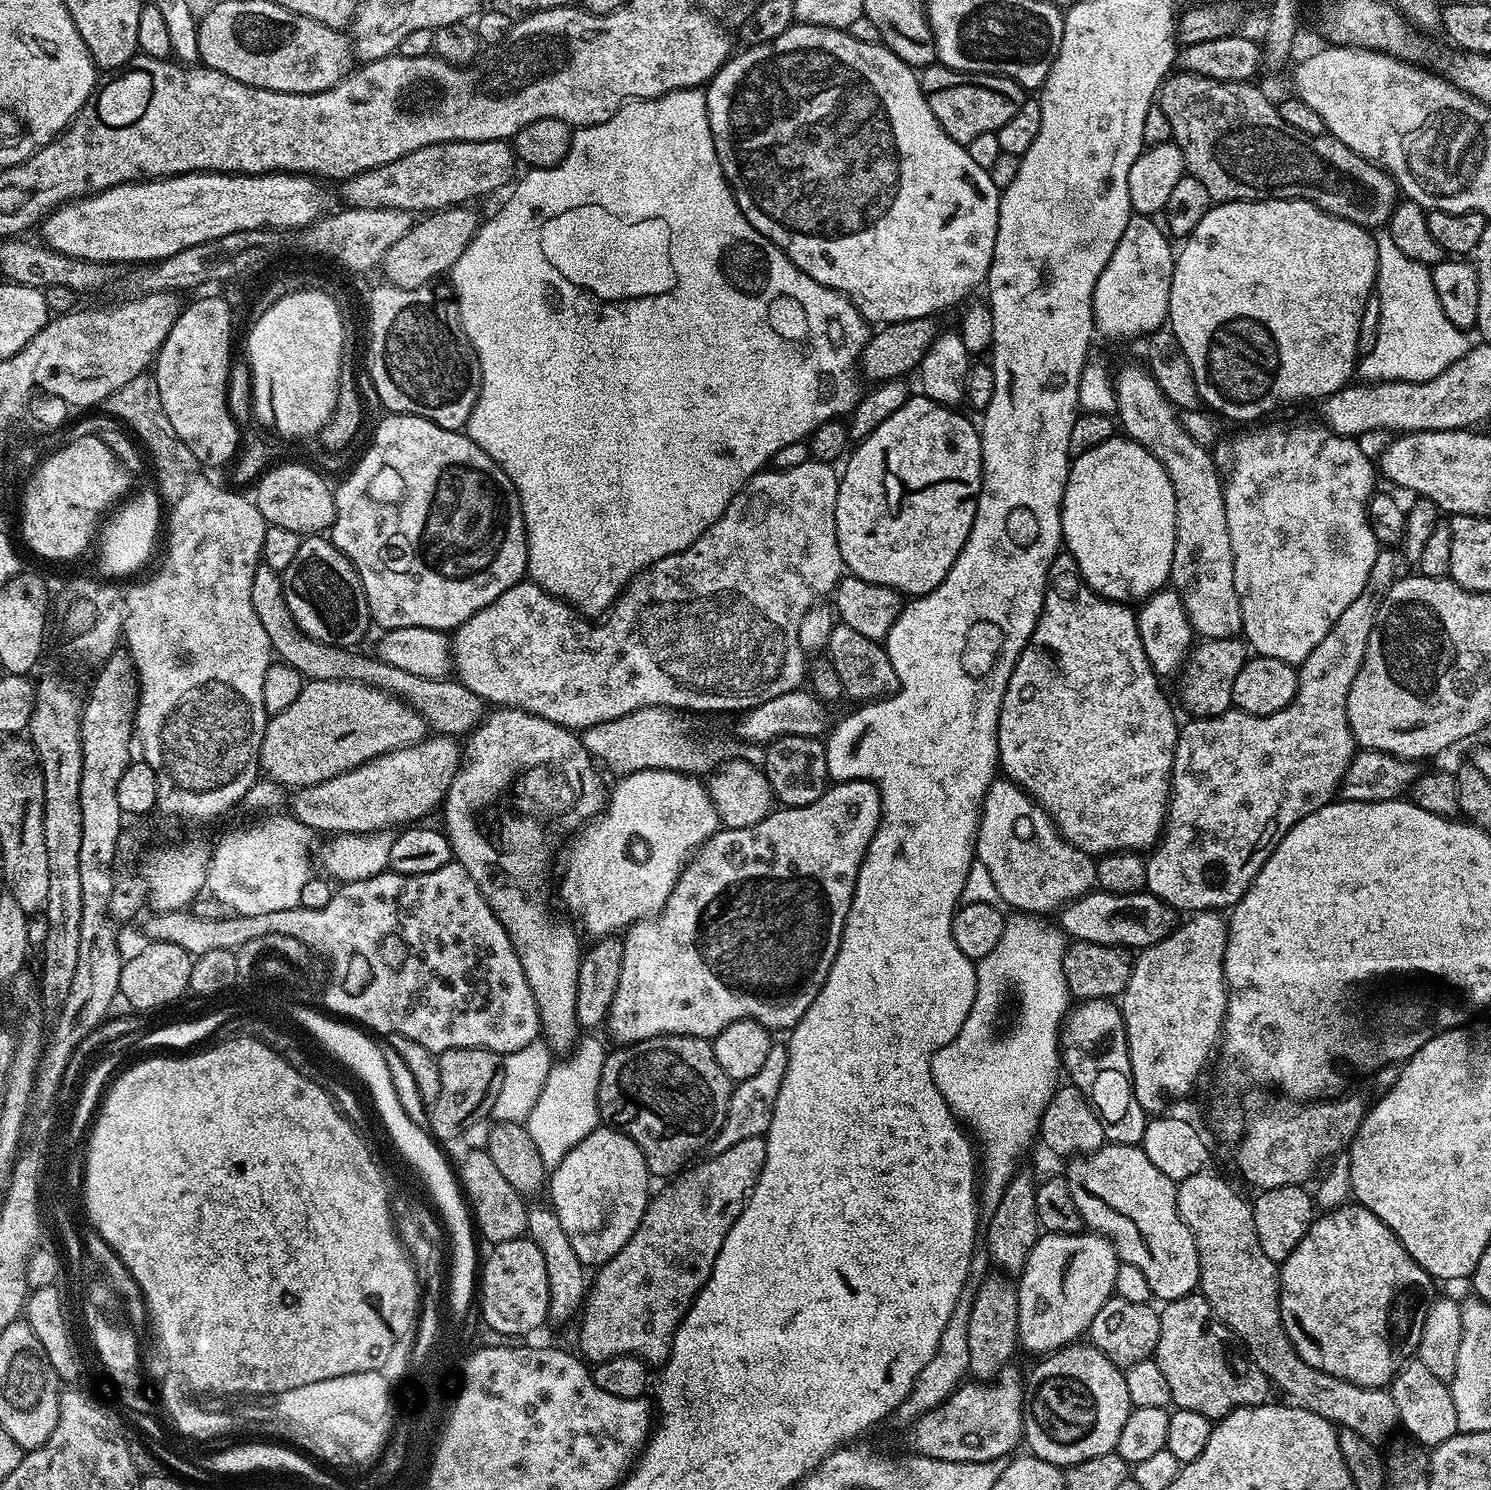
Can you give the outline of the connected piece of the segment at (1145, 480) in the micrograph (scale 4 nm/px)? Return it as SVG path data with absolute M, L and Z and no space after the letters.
M1117 434L1112 439L1102 442L1102 446L1094 446L1094 450L1086 450L1086 454L1075 457L1068 469L1068 481L1064 491L1064 502L1060 506L1062 518L1063 547L1074 558L1074 562L1080 571L1080 577L1084 583L1106 600L1113 602L1143 602L1154 593L1161 591L1169 583L1172 574L1172 559L1174 558L1174 546L1176 545L1176 499L1174 498L1174 486L1170 486L1170 478L1158 458L1147 452L1136 440L1129 440L1123 435Z

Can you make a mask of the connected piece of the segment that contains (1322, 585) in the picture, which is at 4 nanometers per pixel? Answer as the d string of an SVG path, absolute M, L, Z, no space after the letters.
M1323 423L1292 424L1287 428L1284 424L1268 424L1265 428L1252 426L1232 444L1232 473L1226 476L1224 484L1224 505L1226 506L1226 526L1230 530L1230 550L1234 562L1234 590L1240 599L1242 610L1243 639L1253 653L1270 658L1278 658L1282 662L1299 666L1308 657L1310 650L1326 638L1326 634L1342 618L1346 606L1364 592L1370 578L1370 566L1374 566L1378 545L1376 535L1368 521L1368 502L1377 487L1378 472L1374 460L1360 449L1361 441L1350 436L1340 436Z

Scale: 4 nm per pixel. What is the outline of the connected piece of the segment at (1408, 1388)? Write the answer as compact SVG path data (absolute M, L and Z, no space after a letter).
M1409 1362L1393 1378L1390 1391L1400 1415L1400 1424L1409 1432L1411 1439L1421 1446L1435 1446L1446 1442L1460 1431L1458 1413L1454 1410L1452 1389L1445 1381L1434 1378L1426 1366Z

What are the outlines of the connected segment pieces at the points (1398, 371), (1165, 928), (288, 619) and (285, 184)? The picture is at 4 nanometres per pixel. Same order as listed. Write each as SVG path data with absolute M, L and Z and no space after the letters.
M1380 230L1375 233L1374 239L1376 241L1376 287L1374 289L1375 295L1380 301L1380 329L1376 335L1374 342L1374 350L1367 353L1366 360L1368 360L1368 376L1367 379L1372 382L1390 381L1390 380L1409 380L1417 384L1423 380L1434 378L1438 374L1442 374L1442 370L1446 370L1458 358L1462 358L1468 353L1470 341L1467 340L1465 329L1454 326L1454 322L1450 322L1450 318L1446 318L1446 310L1442 310L1442 302L1438 302L1438 294L1434 290L1434 282L1432 281L1432 268L1427 264L1419 264L1414 262L1414 258L1406 258L1406 254L1402 254L1402 249L1399 246L1394 246L1394 238L1387 230Z
M1093 890L1087 896L1072 901L1059 916L1059 927L1069 937L1084 940L1088 944L1115 944L1125 950L1149 948L1152 944L1162 942L1162 938L1166 938L1178 926L1177 909L1147 890L1134 894L1110 894Z
M263 562L256 567L254 583L250 585L250 602L254 606L254 614L258 614L258 622L262 622L262 627L266 629L266 638L270 638L273 653L283 663L294 666L294 670L298 670L308 680L353 680L388 692L414 709L433 733L442 736L464 738L480 727L486 715L486 701L459 680L422 678L409 674L407 670L398 670L398 666L390 666L374 654L363 656L356 652L360 650L339 648L310 638L301 630L298 622L294 622L286 606L281 573L270 570L270 566Z
M188 172L184 176L166 176L162 180L142 180L134 184L119 184L110 190L98 193L97 196L86 196L82 200L74 200L67 204L60 205L56 211L44 217L42 229L44 228L43 243L47 247L53 248L55 252L61 252L74 258L83 260L93 260L103 264L126 264L126 262L136 262L138 260L150 260L148 262L159 262L186 250L190 246L198 246L202 242L210 242L218 238L226 238L226 234L238 234L239 232L258 232L261 230L295 230L304 228L321 215L320 196L316 193L315 179L304 174L293 174L290 172L263 172L260 176L246 176L243 174L233 174L230 172Z

